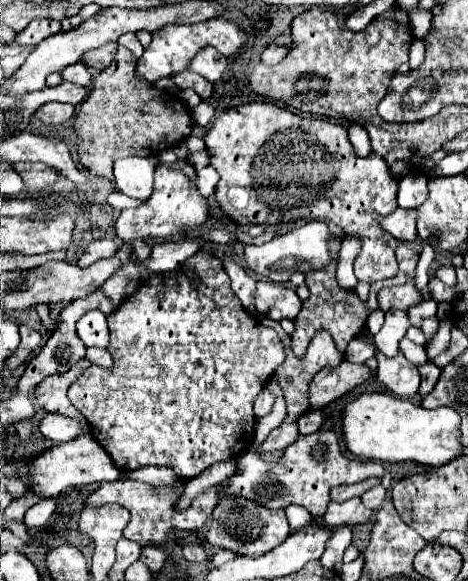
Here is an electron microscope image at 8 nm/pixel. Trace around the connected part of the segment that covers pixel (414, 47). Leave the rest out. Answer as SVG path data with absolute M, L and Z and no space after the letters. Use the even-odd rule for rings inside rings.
M413 40L411 44L411 52L409 52L409 68L415 70L423 64L425 60L425 44L421 40Z

